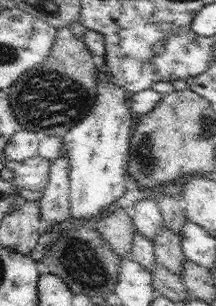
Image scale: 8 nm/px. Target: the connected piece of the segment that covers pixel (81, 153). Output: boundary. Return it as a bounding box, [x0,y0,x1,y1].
[66,73,139,221]

